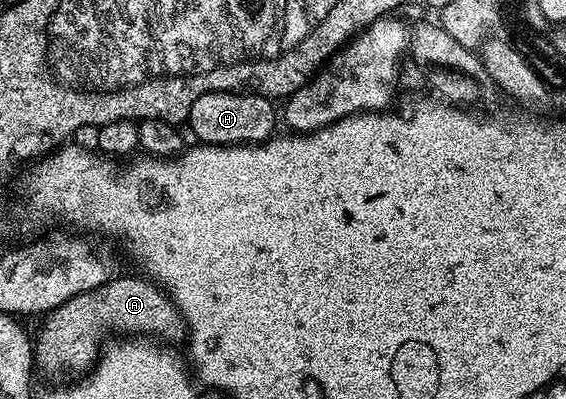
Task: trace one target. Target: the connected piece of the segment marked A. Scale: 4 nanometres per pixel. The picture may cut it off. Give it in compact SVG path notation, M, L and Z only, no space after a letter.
M140 276L141 278L117 278L114 282L111 280L106 281L103 286L100 287L99 292L92 293L81 293L76 297L73 297L68 302L63 303L62 306L58 307L52 313L44 319L46 321L41 326L41 331L35 334L35 362L38 367L41 366L49 374L69 374L72 370L82 370L82 372L88 371L90 367L94 365L95 359L99 354L99 346L97 350L97 326L102 326L105 330L153 330L152 337L157 340L168 340L170 343L177 344L177 341L186 337L187 331L185 329L185 318L182 316L177 307L173 304L173 299L157 285L156 282L150 280L148 277Z

